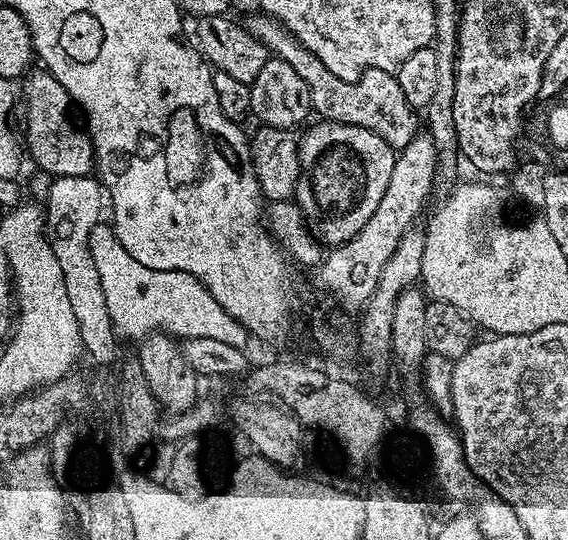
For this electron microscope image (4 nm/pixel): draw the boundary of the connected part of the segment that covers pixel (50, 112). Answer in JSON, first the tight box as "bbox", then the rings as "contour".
{"bbox":[23,69,95,177],"contour":[[[38,69],[37,72],[35,71],[36,70],[24,80],[24,83],[26,82],[25,91],[29,94],[29,100],[25,103],[25,123],[29,126],[29,132],[23,135],[23,143],[27,148],[28,158],[30,155],[30,157],[33,158],[34,165],[37,166],[39,170],[46,171],[49,177],[92,176],[95,171],[93,140],[90,139],[88,130],[81,129],[81,131],[76,131],[76,129],[73,128],[73,111],[75,115],[75,104],[73,100],[69,98],[67,89],[63,89],[63,85],[59,85],[59,81],[54,75],[50,75],[49,72],[44,69]]]}

